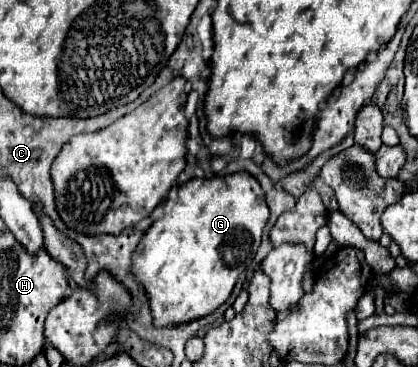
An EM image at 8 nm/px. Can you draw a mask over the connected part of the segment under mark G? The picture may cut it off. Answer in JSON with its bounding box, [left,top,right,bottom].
[133,171,269,327]

